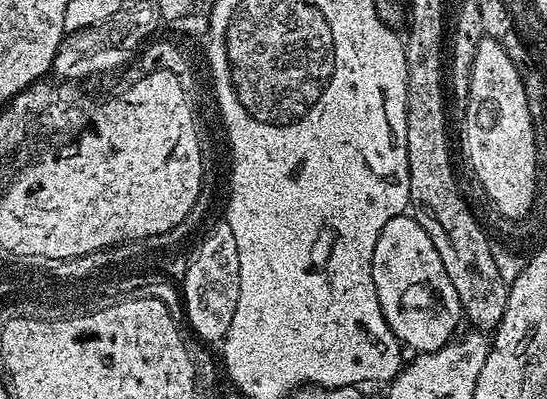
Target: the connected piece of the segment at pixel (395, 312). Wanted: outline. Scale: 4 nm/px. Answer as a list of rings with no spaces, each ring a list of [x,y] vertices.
[[[414,216],[387,219],[387,227],[375,239],[371,275],[379,307],[402,346],[410,345],[417,353],[433,353],[454,340],[457,324],[463,321],[459,295],[430,236]]]

